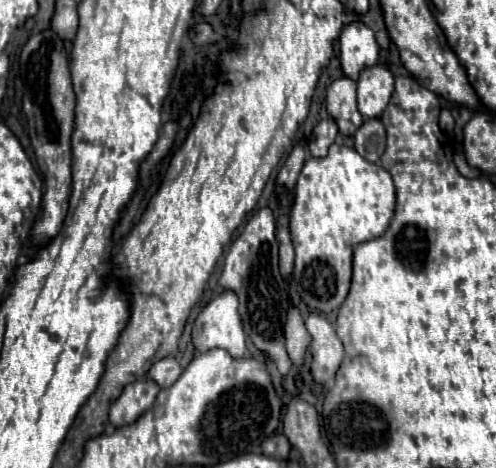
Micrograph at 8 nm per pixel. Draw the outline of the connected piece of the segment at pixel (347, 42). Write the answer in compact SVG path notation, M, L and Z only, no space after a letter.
M362 21L344 25L340 33L340 47L342 69L352 79L356 79L362 69L378 63L380 47L376 43L374 31Z

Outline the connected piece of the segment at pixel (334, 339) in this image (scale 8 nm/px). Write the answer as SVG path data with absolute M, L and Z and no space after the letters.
M310 313L306 319L306 329L312 335L312 375L320 383L328 383L334 379L342 359L344 359L344 347L336 335L336 329L332 323L320 315Z

